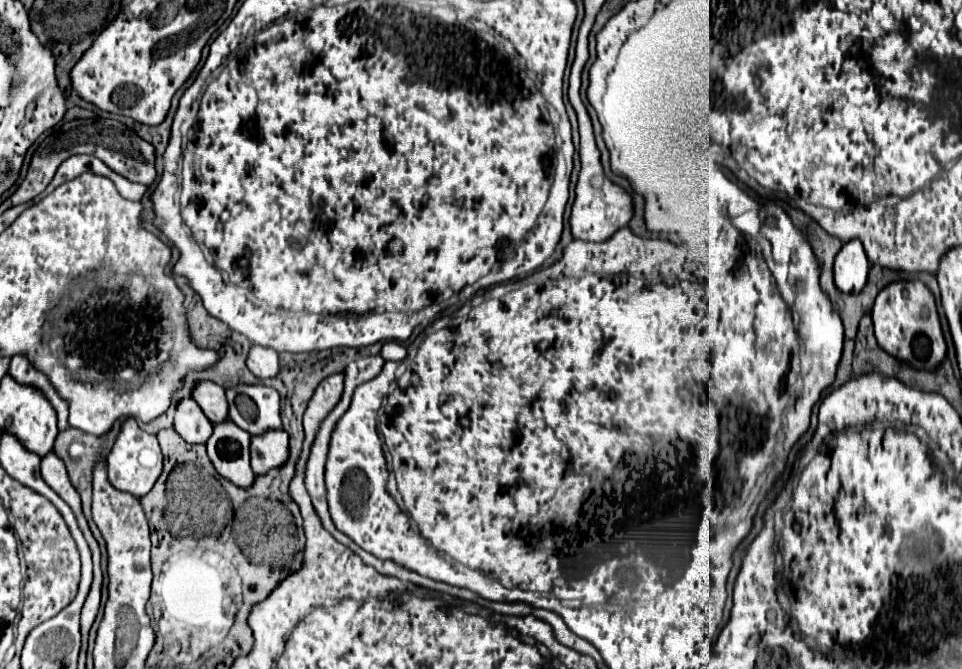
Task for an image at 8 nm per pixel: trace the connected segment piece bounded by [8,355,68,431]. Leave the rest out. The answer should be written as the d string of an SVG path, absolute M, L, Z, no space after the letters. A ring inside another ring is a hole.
M14 355L12 361L10 361L10 369L8 373L18 381L18 383L24 383L24 385L34 385L34 387L40 387L44 391L44 395L48 397L48 401L52 403L52 407L56 409L58 413L58 429L66 429L68 427L68 401L62 399L56 391L56 387L52 385L52 381L32 365L32 361L26 357L26 355Z

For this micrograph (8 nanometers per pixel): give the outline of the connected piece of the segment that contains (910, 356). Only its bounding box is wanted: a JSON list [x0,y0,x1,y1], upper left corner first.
[872,279,946,369]

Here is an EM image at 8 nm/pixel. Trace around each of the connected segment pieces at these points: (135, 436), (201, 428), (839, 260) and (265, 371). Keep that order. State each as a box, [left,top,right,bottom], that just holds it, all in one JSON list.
[[108,419,162,497],[174,399,212,443],[834,239,870,293],[246,345,278,379]]

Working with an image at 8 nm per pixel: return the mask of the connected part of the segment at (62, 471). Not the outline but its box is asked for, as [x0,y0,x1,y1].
[42,451,68,491]

